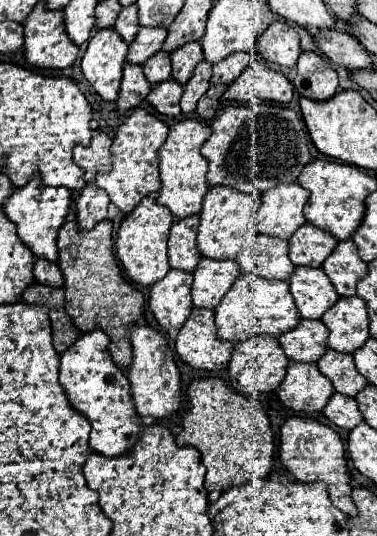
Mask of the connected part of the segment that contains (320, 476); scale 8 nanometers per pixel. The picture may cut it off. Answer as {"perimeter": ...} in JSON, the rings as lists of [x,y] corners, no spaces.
{"perimeter":[[[290,417],[280,427],[280,461],[282,465],[292,471],[298,481],[322,481],[328,485],[328,493],[332,503],[346,515],[356,515],[356,505],[350,497],[350,479],[346,471],[344,459],[344,445],[334,429],[320,423],[314,417]]]}

